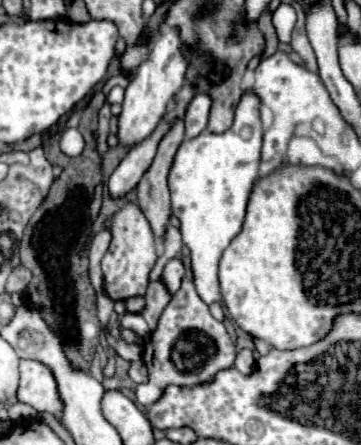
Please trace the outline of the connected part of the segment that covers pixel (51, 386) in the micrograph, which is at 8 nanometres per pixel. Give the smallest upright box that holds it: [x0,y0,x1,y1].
[16,361,62,417]

